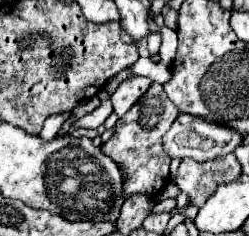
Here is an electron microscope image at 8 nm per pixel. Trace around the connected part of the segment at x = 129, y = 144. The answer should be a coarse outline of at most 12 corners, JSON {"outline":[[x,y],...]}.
{"outline":[[162,84],[100,146],[124,174],[124,198],[154,198],[170,156],[162,136],[178,114]]}

